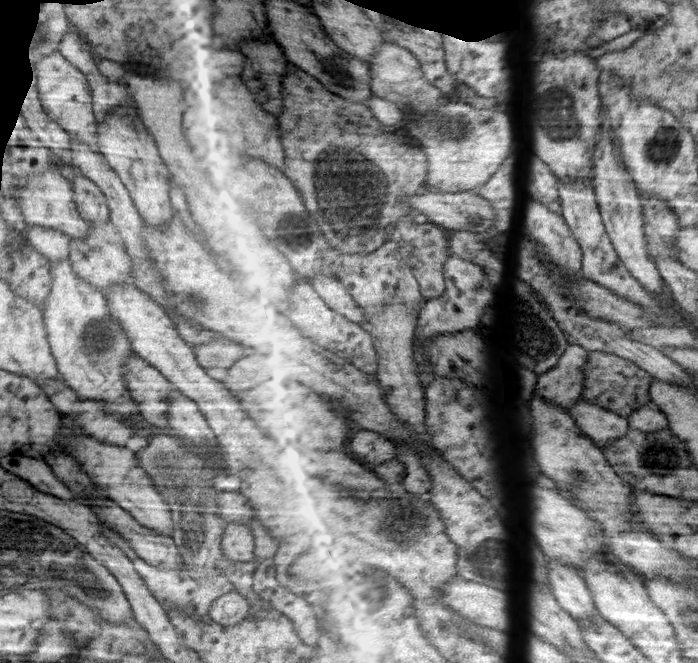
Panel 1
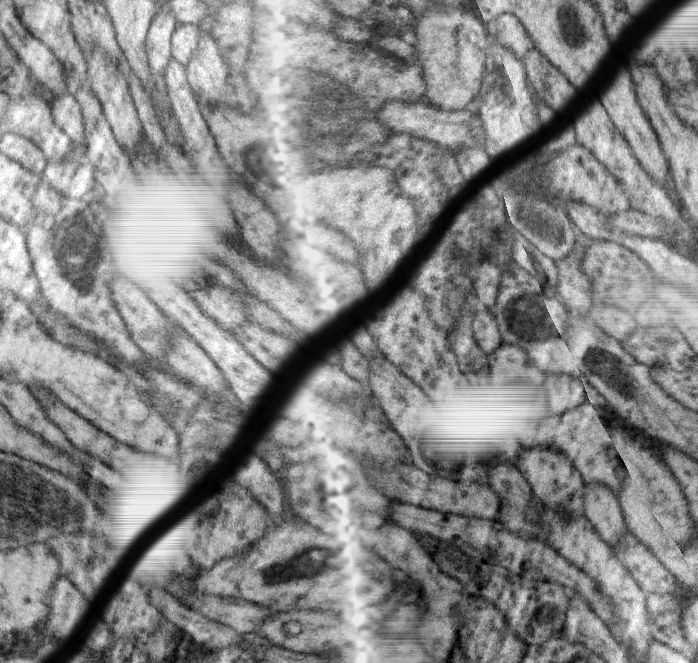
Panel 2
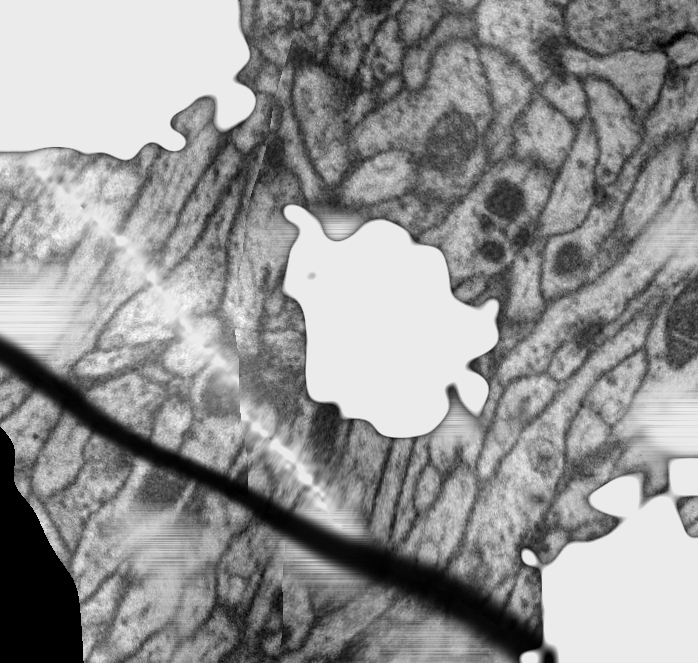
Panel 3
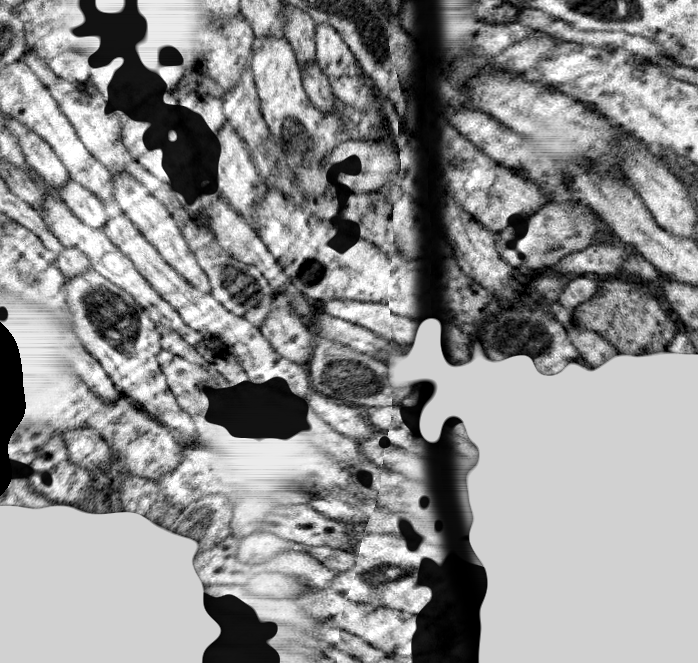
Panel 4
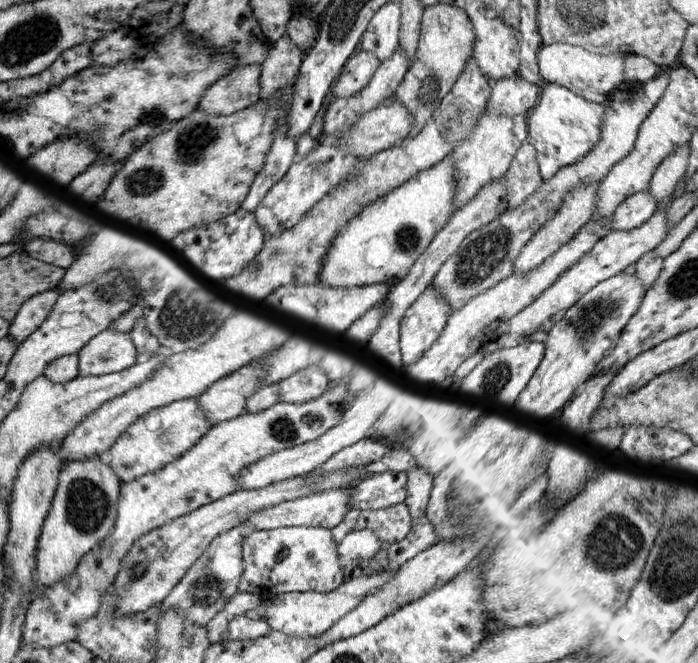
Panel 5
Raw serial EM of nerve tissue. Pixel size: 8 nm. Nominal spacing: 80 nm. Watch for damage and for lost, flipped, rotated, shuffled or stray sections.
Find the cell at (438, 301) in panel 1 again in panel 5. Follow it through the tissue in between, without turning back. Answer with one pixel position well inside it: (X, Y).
(198, 254)

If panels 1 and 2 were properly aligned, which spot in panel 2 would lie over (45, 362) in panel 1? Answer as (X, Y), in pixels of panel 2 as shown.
(25, 270)

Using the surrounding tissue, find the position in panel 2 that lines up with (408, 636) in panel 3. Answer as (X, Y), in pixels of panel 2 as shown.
(430, 568)

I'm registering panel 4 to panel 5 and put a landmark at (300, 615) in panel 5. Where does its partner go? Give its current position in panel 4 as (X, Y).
(392, 631)

